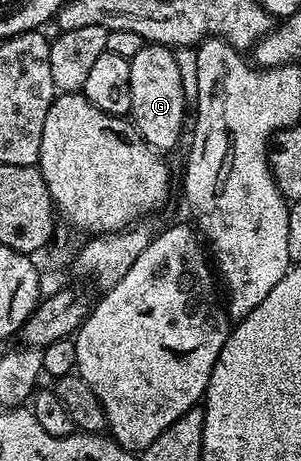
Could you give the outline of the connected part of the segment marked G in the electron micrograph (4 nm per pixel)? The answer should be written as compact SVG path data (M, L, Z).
M143 44L139 52L129 59L131 68L131 100L133 108L131 121L137 131L147 140L147 144L158 152L173 150L181 138L181 129L186 129L183 80L179 76L177 55L170 47L156 44Z

